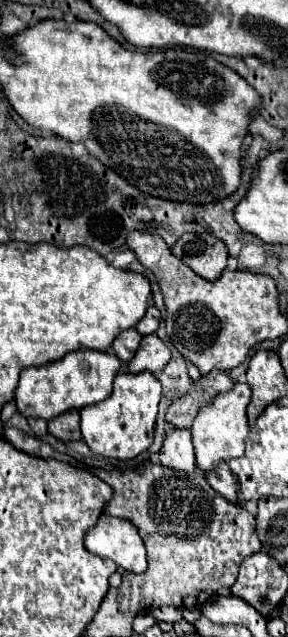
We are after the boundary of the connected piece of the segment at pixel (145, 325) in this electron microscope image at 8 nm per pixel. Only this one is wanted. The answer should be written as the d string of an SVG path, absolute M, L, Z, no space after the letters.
M149 304L147 314L143 316L143 320L141 320L135 328L137 328L137 332L141 332L143 336L145 336L145 334L155 334L157 328L159 328L159 322L161 322L161 312L159 312L153 304Z

